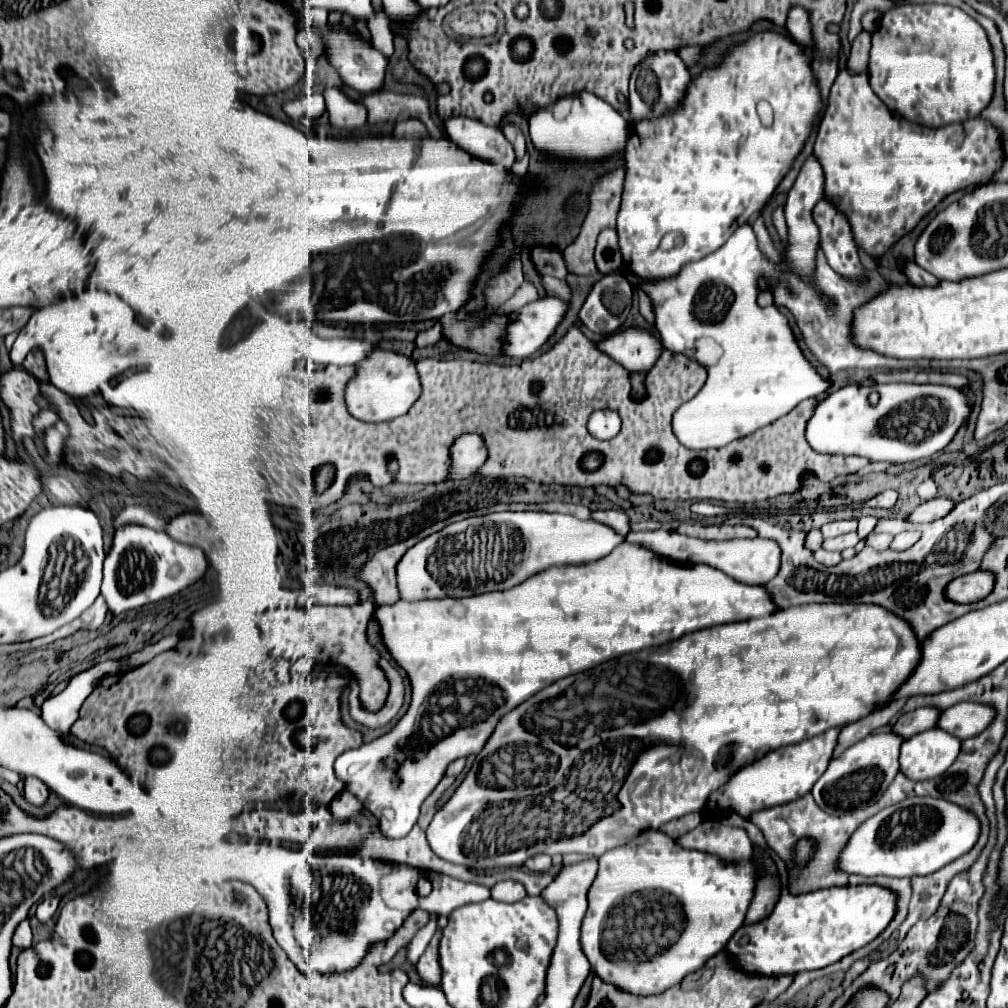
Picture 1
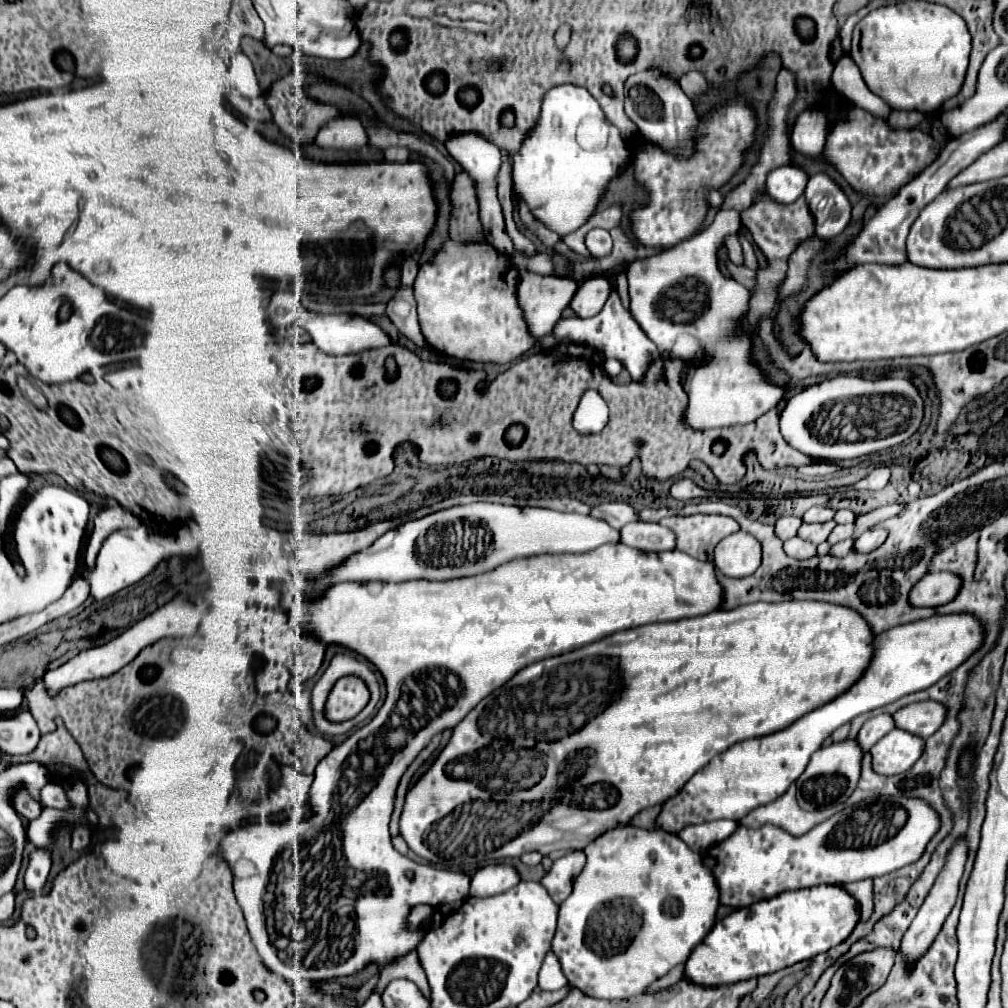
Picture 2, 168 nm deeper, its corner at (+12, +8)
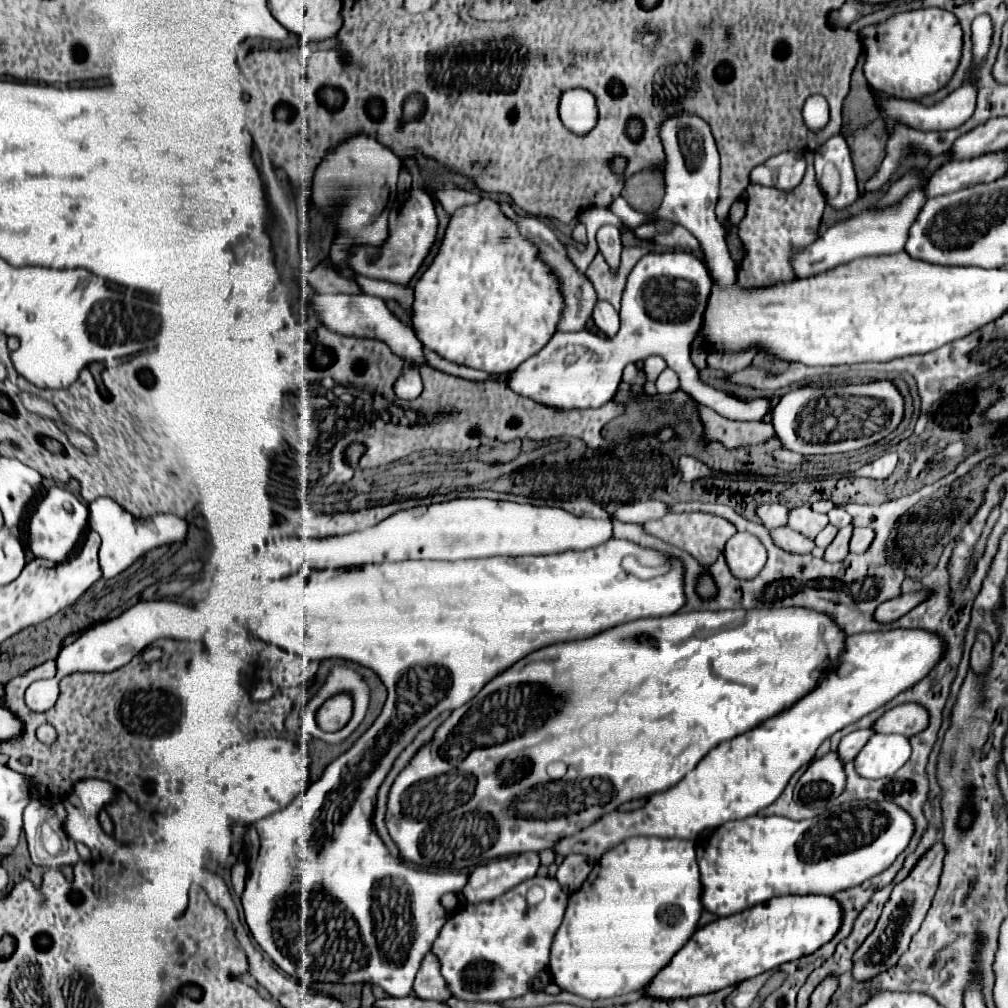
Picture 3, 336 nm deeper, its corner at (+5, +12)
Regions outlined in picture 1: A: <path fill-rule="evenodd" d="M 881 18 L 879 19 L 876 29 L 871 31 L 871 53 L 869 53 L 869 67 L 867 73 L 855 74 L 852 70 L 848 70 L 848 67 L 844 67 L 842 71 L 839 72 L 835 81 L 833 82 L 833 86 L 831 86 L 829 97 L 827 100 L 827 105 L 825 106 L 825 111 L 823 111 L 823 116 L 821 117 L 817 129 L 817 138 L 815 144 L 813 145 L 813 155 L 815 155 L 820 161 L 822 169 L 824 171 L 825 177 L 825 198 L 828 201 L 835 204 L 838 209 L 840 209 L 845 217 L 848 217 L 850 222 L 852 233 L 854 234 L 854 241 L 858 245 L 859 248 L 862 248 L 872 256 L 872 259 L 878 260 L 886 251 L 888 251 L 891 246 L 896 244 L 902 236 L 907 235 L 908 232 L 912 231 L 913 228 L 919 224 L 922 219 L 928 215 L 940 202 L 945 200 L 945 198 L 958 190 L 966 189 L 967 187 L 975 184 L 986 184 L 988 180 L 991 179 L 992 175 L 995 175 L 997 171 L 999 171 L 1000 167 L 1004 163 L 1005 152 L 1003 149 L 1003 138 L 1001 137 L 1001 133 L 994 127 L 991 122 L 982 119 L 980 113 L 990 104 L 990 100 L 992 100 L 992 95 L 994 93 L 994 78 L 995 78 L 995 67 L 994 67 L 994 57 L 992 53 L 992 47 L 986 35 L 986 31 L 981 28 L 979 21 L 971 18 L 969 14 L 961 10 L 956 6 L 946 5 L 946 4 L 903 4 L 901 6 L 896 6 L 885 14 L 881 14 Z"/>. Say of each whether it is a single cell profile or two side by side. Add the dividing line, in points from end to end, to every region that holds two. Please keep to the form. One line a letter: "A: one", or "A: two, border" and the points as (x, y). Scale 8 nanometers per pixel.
A: two, border (868, 72), (868, 83), (874, 93), (892, 111), (906, 119), (938, 127), (978, 117)

